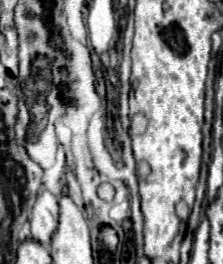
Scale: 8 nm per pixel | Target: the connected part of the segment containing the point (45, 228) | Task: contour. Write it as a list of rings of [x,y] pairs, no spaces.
[[[50,192],[40,194],[32,208],[32,220],[30,220],[32,240],[36,240],[42,246],[50,246],[52,236],[58,228],[58,216],[60,216],[58,198],[52,196]]]

